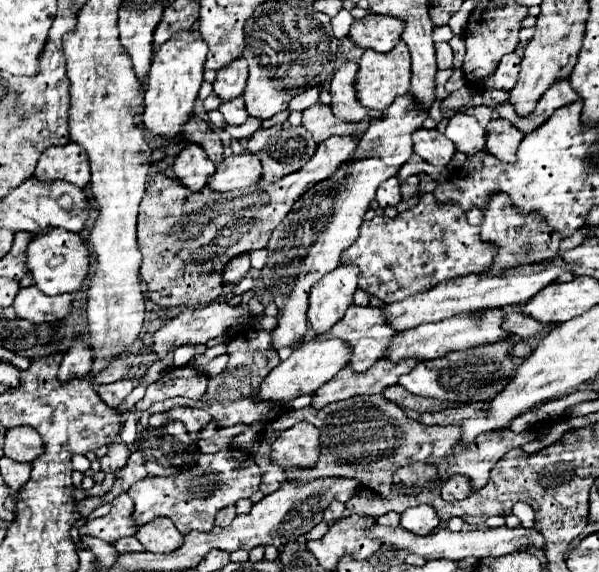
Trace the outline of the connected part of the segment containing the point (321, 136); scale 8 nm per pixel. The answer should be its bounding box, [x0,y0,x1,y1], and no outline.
[302,103,370,143]

